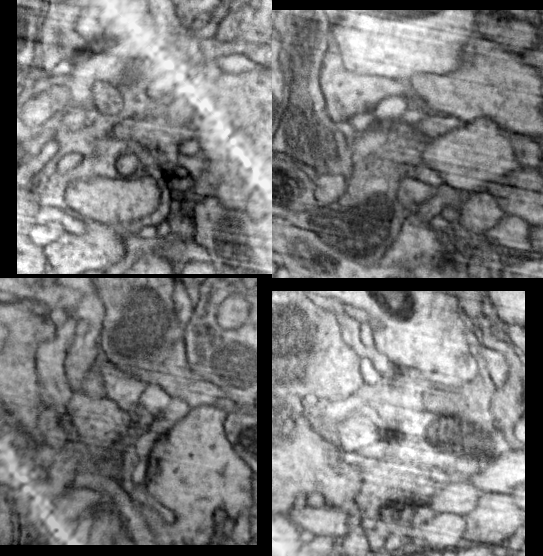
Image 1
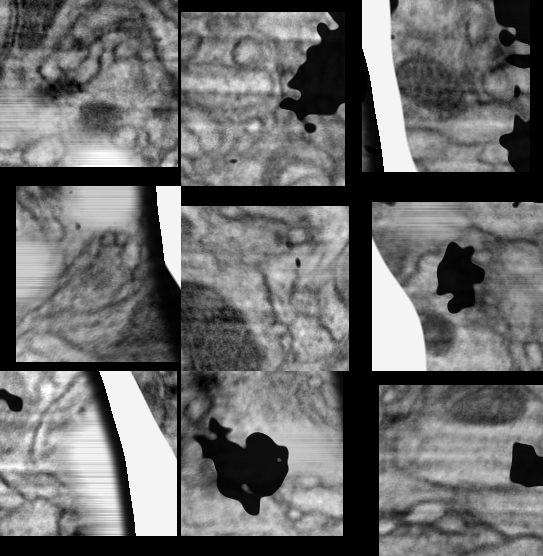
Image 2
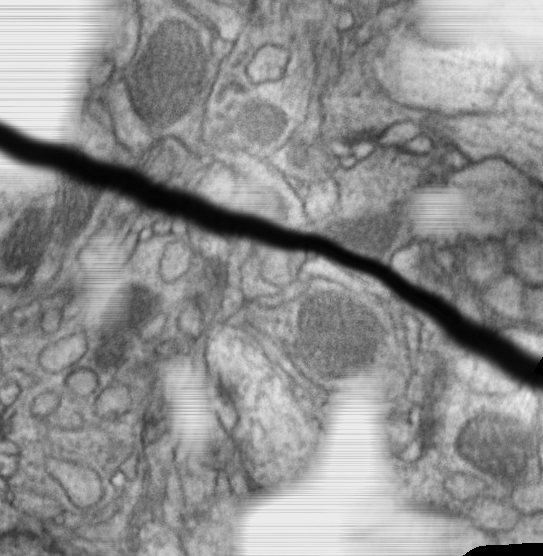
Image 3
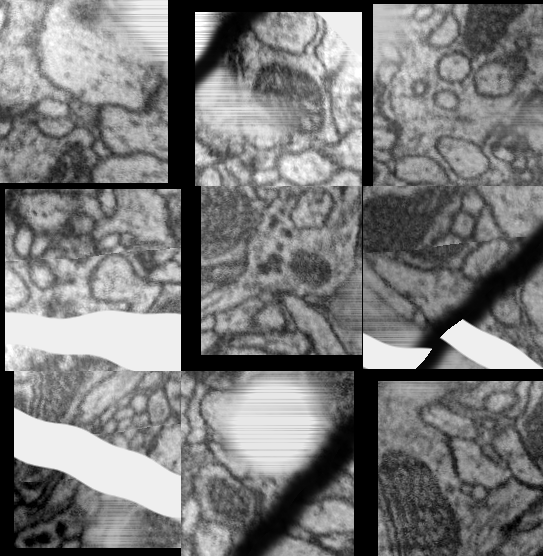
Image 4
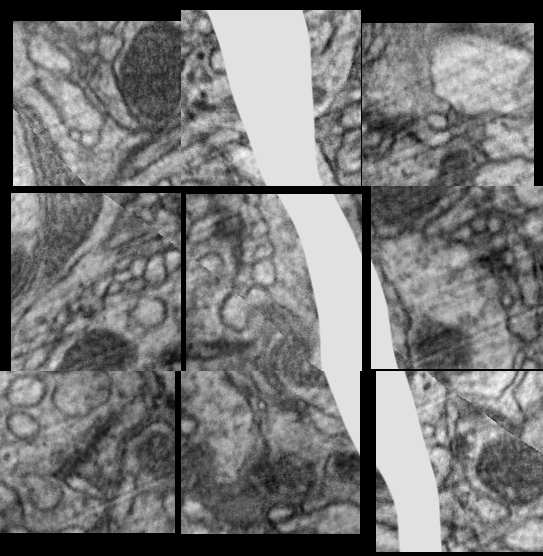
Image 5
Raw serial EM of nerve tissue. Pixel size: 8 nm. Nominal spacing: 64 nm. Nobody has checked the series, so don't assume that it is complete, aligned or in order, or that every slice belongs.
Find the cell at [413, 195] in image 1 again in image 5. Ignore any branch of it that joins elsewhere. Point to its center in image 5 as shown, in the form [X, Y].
[484, 199]

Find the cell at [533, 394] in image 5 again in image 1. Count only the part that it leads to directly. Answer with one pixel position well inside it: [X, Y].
[498, 367]

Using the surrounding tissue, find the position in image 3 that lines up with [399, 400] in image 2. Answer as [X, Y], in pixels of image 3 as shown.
[359, 25]

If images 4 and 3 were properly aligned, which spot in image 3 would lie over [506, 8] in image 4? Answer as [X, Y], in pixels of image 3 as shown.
[142, 312]

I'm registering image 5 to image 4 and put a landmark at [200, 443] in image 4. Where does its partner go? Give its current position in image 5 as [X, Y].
[148, 401]

